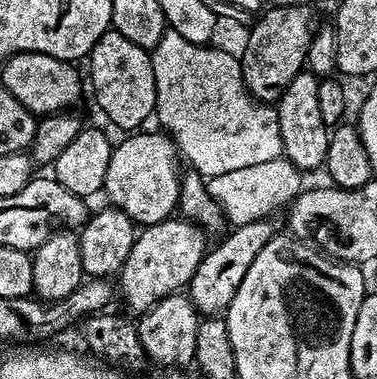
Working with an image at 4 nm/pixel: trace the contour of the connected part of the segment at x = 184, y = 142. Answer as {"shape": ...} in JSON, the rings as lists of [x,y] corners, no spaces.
{"shape":[[[168,31],[150,53],[150,62],[156,79],[156,121],[174,138],[179,154],[185,164],[186,161],[190,164],[187,166],[193,172],[209,179],[283,156],[278,110],[273,104],[255,101],[250,96],[242,82],[242,63],[239,58],[209,44],[194,45],[183,35]]]}

